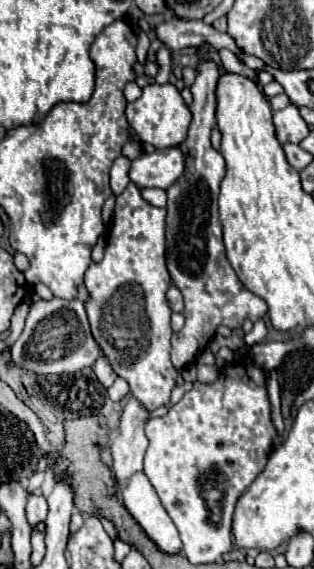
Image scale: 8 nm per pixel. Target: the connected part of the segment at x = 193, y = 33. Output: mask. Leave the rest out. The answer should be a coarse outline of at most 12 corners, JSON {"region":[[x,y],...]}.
{"region":[[168,20],[156,34],[172,52],[206,42],[244,56],[230,34],[200,20]]}

